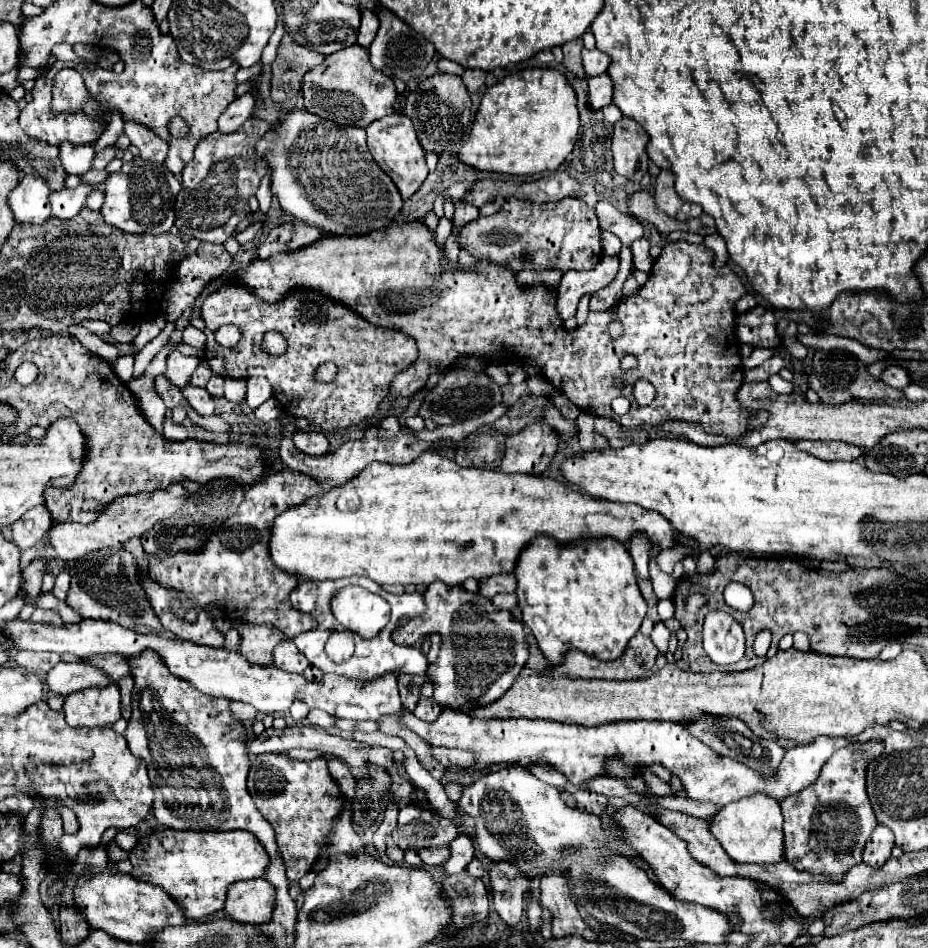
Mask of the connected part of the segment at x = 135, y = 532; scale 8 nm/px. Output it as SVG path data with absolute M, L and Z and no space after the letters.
M174 483L168 489L158 489L158 491L152 491L152 493L122 495L122 497L110 501L110 505L106 505L100 511L100 515L88 525L54 523L50 527L50 545L56 549L56 557L66 561L66 563L76 561L76 559L84 557L86 553L92 553L92 551L98 551L98 549L122 547L128 539L144 535L158 521L168 519L176 509L180 509L180 507L176 507L176 501L180 501L182 495L188 495L188 493L184 491L184 487L180 483Z

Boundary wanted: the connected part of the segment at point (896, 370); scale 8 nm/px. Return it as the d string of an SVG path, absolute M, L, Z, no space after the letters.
M888 367L882 375L882 381L886 381L886 385L892 385L892 387L898 387L898 389L904 389L908 385L912 385L912 377L908 373L906 367Z

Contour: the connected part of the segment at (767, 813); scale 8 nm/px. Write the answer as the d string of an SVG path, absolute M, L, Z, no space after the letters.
M754 793L740 801L724 805L710 819L710 833L720 841L724 851L738 863L778 863L782 861L782 813L776 799Z

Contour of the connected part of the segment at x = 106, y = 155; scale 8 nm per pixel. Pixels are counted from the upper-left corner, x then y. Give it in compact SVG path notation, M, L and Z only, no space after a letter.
M116 145L104 147L102 151L98 151L98 153L96 153L96 159L94 159L94 169L104 169L104 167L116 157L116 151L118 151Z

